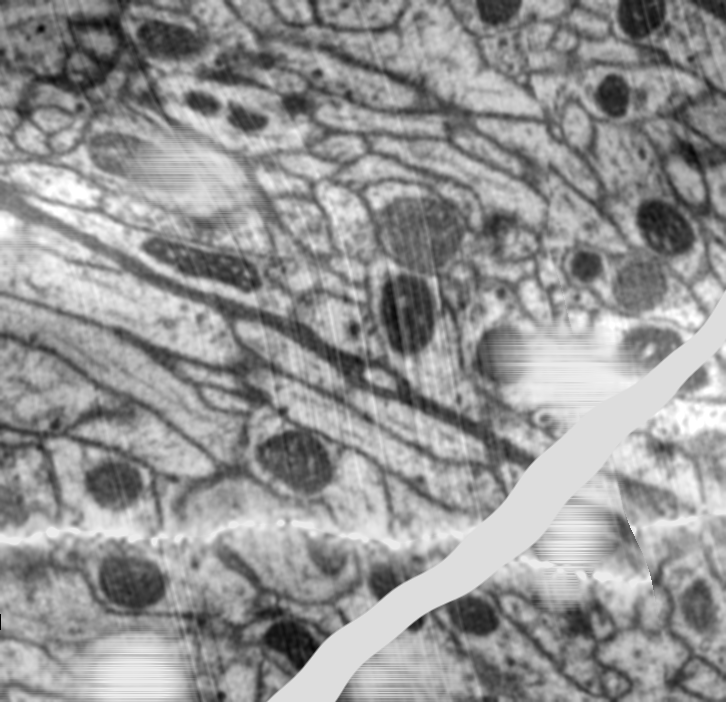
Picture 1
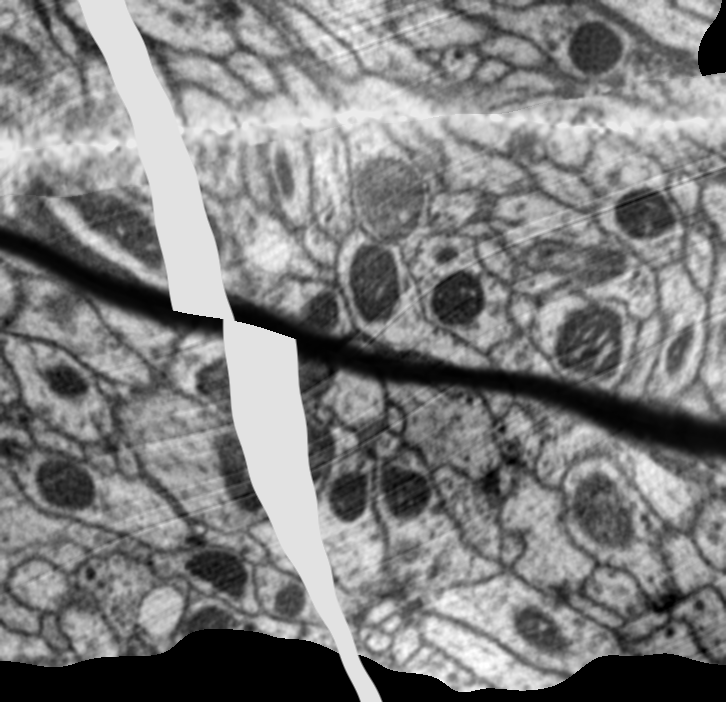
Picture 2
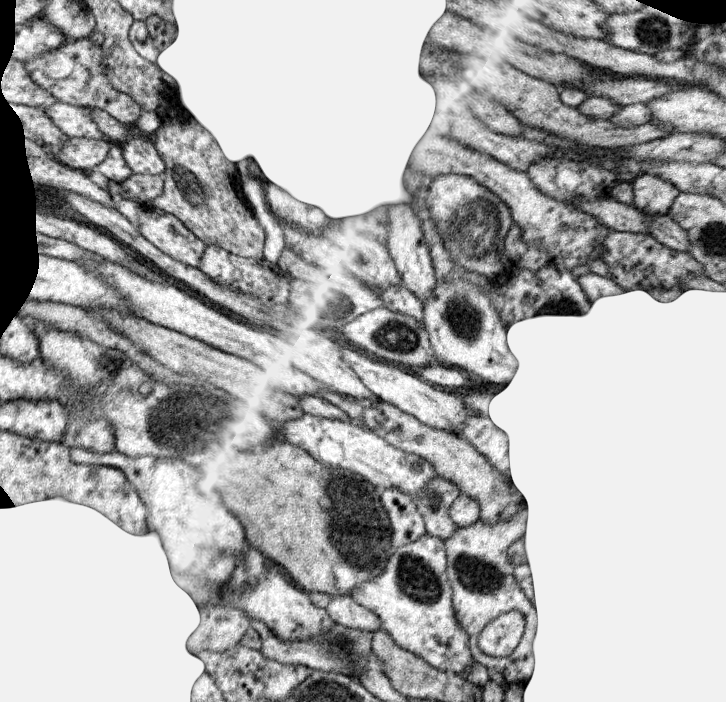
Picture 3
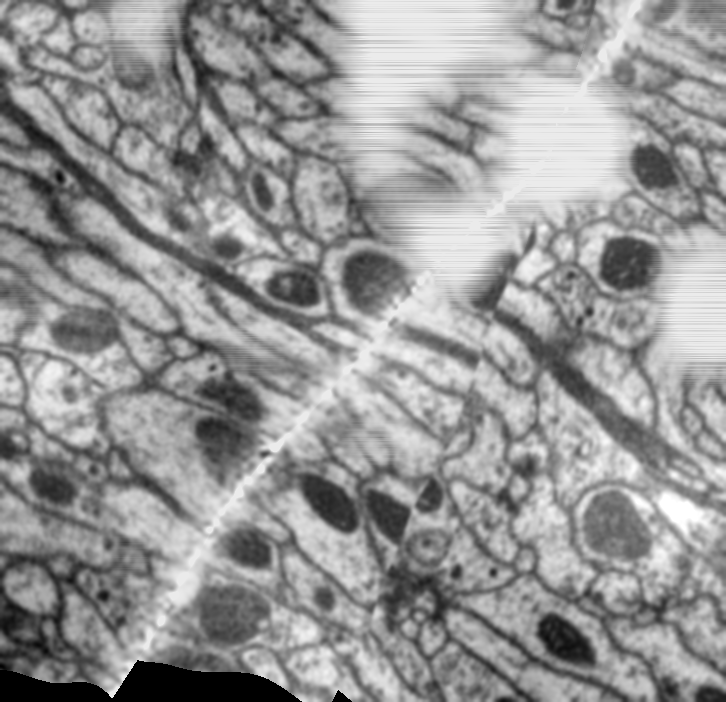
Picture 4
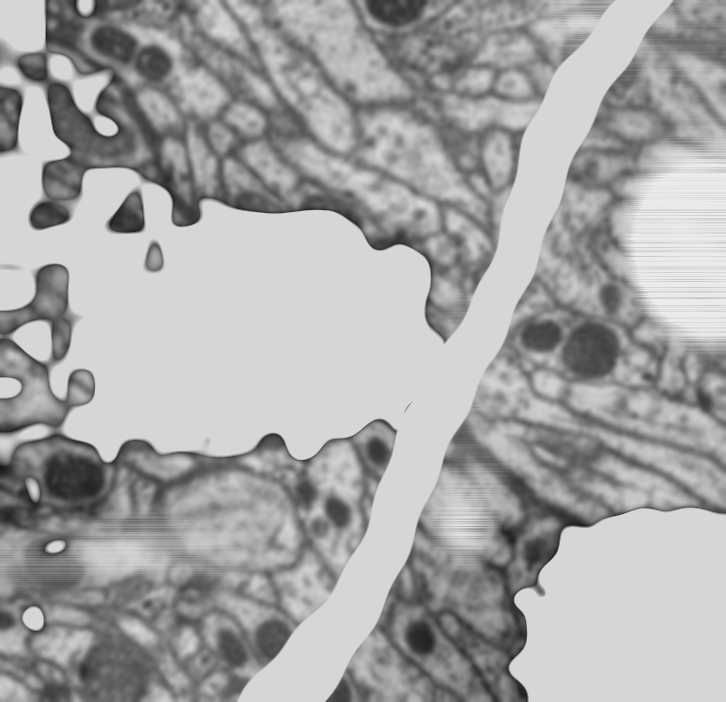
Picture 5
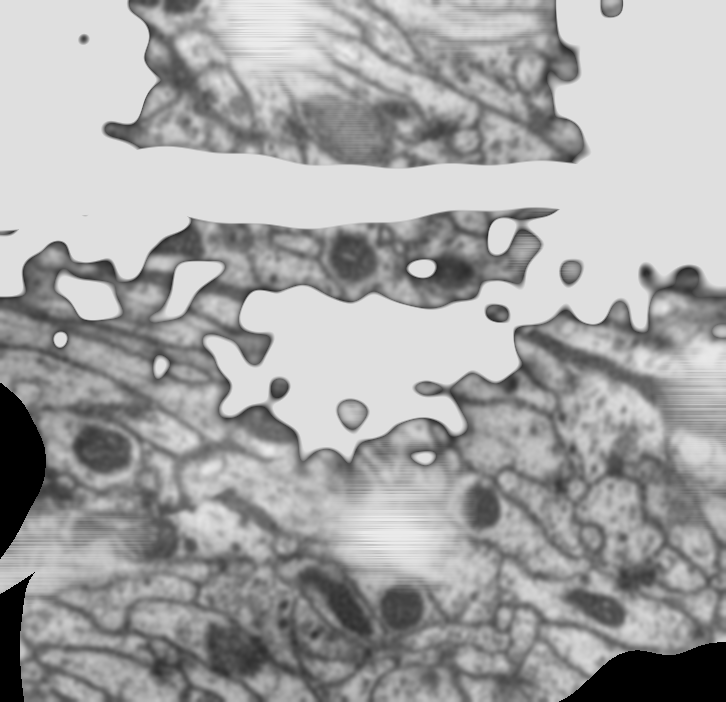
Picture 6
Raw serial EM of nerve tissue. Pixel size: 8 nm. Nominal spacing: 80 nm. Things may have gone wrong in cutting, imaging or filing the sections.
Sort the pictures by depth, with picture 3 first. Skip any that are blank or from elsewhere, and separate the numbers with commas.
3, 4, 2, 1, 6, 5

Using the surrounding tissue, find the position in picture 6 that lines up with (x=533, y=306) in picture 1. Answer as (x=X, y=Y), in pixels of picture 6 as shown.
(x=470, y=227)

